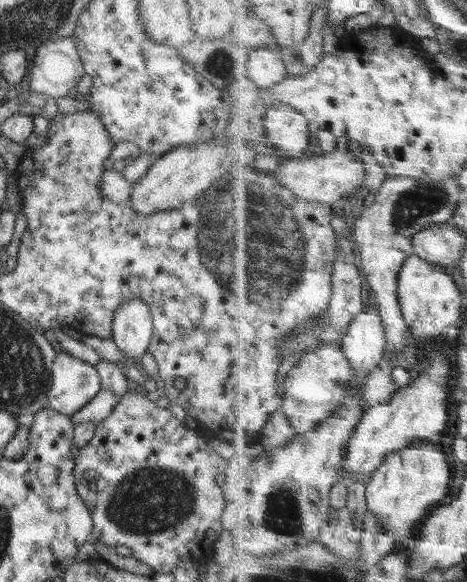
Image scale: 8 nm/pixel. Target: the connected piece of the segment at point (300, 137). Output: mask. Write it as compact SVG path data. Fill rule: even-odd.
M289 103L272 105L264 118L267 143L283 150L287 156L305 158L311 144L310 120Z

